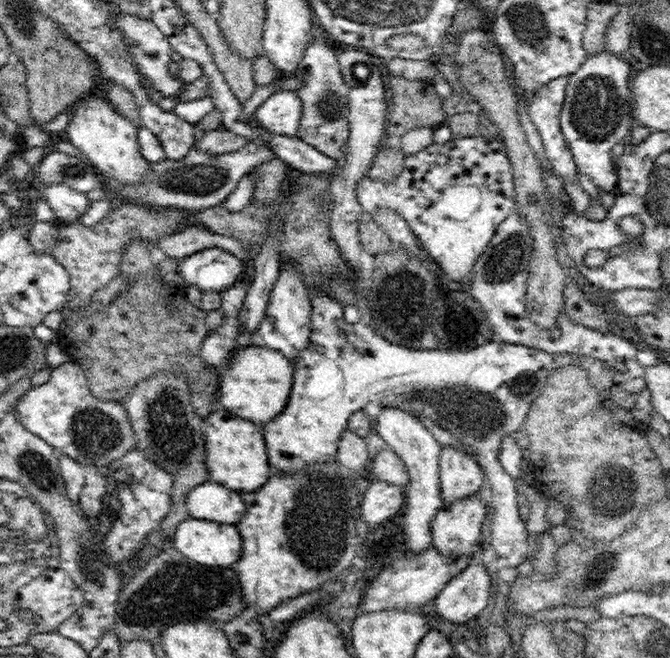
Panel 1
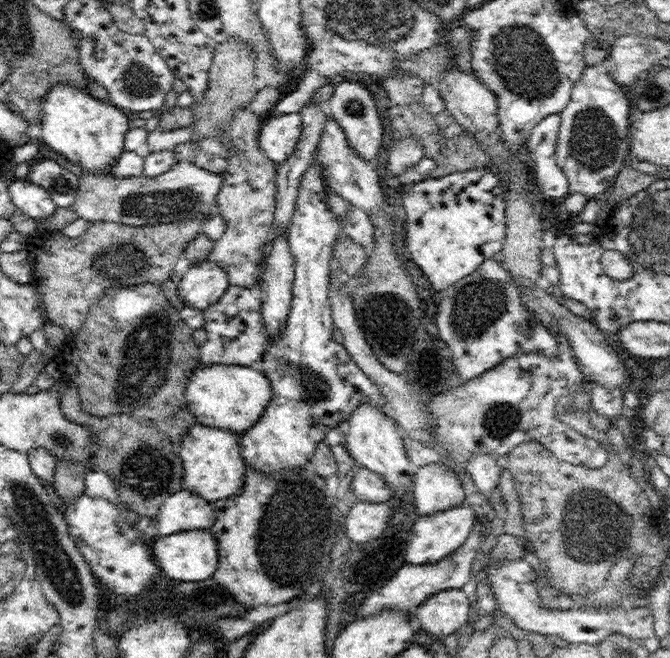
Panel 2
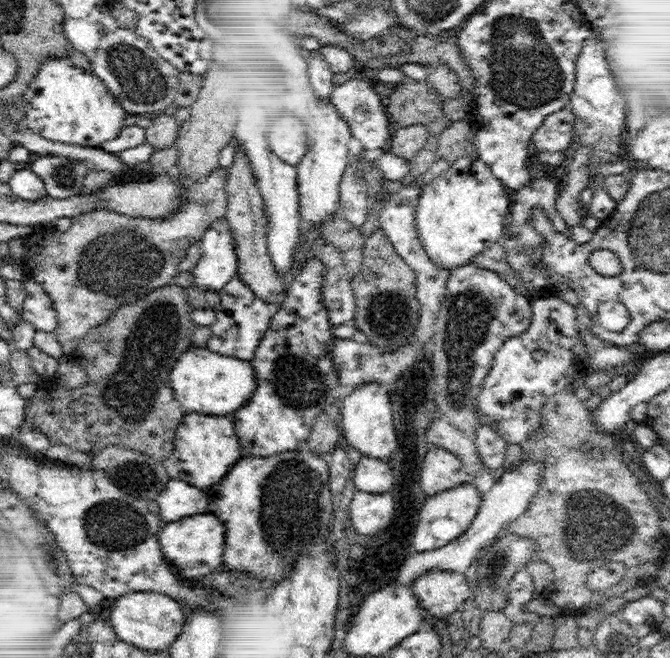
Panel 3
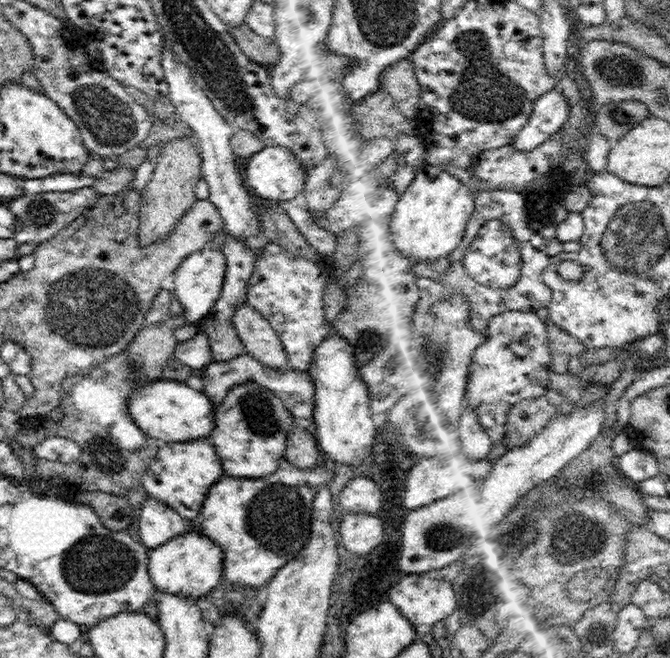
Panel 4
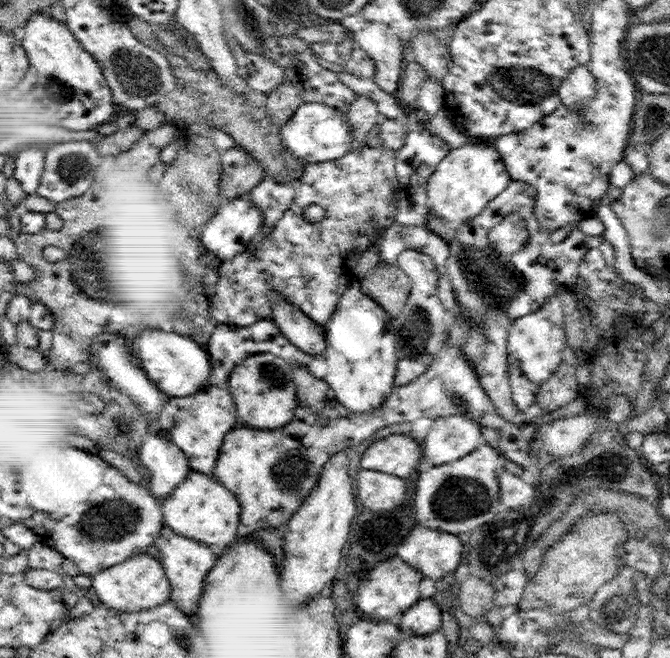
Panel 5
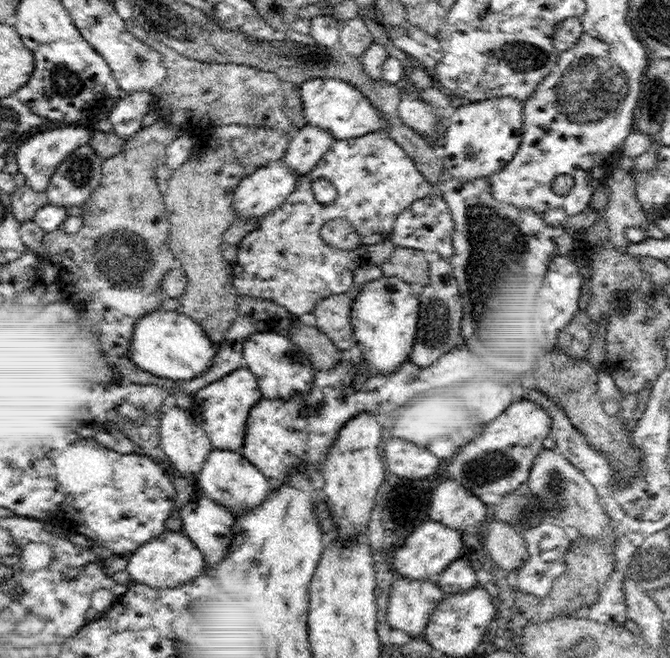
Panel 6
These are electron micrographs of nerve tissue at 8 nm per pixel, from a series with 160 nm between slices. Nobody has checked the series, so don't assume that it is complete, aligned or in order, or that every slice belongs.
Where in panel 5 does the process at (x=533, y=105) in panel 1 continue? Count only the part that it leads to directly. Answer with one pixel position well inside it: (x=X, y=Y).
(x=580, y=88)

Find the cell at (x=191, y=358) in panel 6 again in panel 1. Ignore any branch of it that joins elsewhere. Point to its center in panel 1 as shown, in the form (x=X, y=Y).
(x=256, y=385)

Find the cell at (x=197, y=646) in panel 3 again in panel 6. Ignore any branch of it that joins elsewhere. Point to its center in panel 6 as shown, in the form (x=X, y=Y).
(x=209, y=525)

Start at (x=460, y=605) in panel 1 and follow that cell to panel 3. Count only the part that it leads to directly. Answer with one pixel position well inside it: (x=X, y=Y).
(x=441, y=593)

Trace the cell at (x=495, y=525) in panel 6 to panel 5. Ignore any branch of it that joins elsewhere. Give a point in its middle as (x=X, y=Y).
(x=476, y=597)

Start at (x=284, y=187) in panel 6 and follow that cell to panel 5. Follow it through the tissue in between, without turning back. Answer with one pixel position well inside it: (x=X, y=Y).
(x=230, y=232)

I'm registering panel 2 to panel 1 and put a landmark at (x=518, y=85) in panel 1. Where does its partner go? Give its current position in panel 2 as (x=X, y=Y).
(x=512, y=119)

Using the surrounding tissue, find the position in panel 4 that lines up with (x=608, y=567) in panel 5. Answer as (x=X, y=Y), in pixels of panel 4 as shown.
(x=590, y=579)

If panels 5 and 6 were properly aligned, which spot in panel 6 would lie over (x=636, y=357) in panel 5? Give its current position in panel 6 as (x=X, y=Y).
(x=658, y=319)

